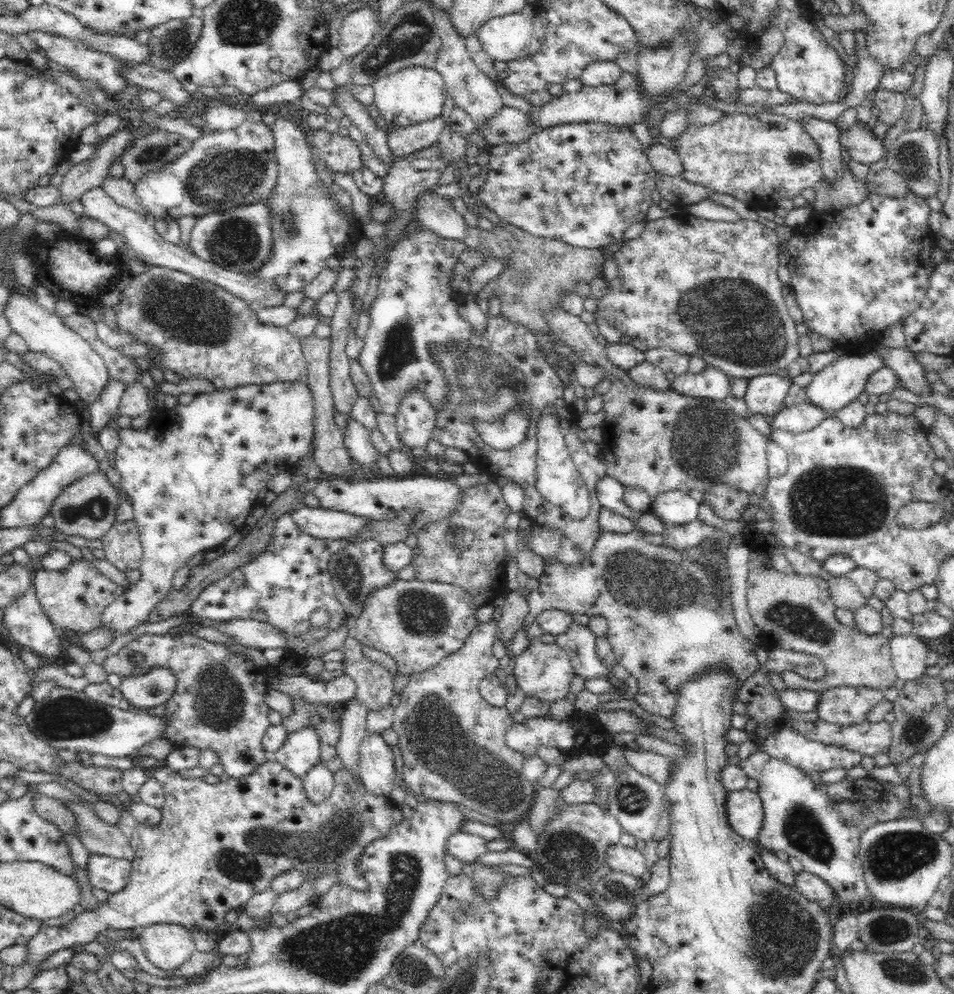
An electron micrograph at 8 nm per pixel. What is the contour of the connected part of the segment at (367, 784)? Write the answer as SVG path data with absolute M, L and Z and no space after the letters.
M375 732L364 738L358 768L365 790L374 796L390 796L396 786L396 767L390 746L380 734Z

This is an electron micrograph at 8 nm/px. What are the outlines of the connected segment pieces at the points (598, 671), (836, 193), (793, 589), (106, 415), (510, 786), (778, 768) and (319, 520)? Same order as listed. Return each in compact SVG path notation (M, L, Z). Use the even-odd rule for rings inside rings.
M575 623L564 634L556 637L556 644L569 654L576 675L588 680L588 678L606 679L611 674L611 667L596 653L596 637L589 627Z
M840 145L840 157L844 161L844 174L829 186L827 182L820 180L814 190L817 193L817 205L814 212L826 210L828 207L842 209L848 206L862 204L866 196L870 194L870 189L864 183L856 181L846 170L846 164L851 156L847 146Z
M757 551L750 555L747 580L747 606L750 617L761 631L759 646L768 652L780 647L811 654L820 657L826 665L826 682L786 684L787 687L821 692L840 685L868 686L881 691L893 686L897 674L892 666L888 637L841 626L835 619L836 607L831 599L828 581L821 577L786 574L774 568L763 568L762 557Z
M108 378L106 386L102 388L102 394L89 407L89 421L87 429L94 431L101 430L110 418L117 413L120 400L127 392L127 384L124 380Z
M492 620L488 624L476 625L466 638L466 642L459 646L458 650L449 652L438 664L427 668L419 673L412 673L409 675L409 681L405 688L401 691L401 699L399 704L395 706L395 712L393 714L392 730L396 732L398 736L398 743L402 758L403 758L403 771L402 779L404 786L410 788L416 795L422 794L426 800L435 800L436 802L451 802L463 809L479 812L481 815L494 819L499 823L506 823L512 819L522 818L529 814L530 808L533 805L535 797L536 785L531 783L522 774L523 760L525 759L522 754L515 752L511 748L508 748L505 743L505 732L515 723L509 715L509 711L505 707L493 707L490 706L480 694L479 684L481 680L484 680L486 676L494 674L496 669L499 668L500 659L496 659L492 652L492 646L494 646L495 632L497 631L498 622Z
M759 750L748 758L742 759L739 765L748 778L757 780L757 793L761 800L762 809L764 809L762 829L755 844L774 854L781 851L785 852L788 857L797 858L805 872L818 876L826 882L828 887L832 888L834 897L836 897L834 902L837 904L852 902L860 904L870 898L859 860L860 836L864 830L878 822L888 822L896 820L896 818L910 818L907 815L907 809L912 805L908 799L908 789L904 785L878 781L869 776L852 781L843 779L834 784L820 783L816 786L810 780L809 774Z
M307 505L293 509L291 517L298 530L310 536L322 539L349 538L364 526L365 522L373 522L369 518L347 513L341 510L324 507L310 508Z

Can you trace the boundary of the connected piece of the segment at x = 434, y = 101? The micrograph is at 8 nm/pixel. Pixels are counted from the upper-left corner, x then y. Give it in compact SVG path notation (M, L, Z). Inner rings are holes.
M407 66L406 68L394 71L392 74L379 76L371 86L374 92L373 102L377 104L380 114L388 122L391 122L392 126L401 124L401 126L406 127L412 123L422 122L427 118L440 115L443 100L447 95L446 83L435 67Z

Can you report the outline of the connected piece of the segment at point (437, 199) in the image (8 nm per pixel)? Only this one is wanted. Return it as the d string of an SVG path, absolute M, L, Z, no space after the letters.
M422 192L415 201L416 219L442 238L465 242L467 225L464 217L454 210L452 202L437 193Z

